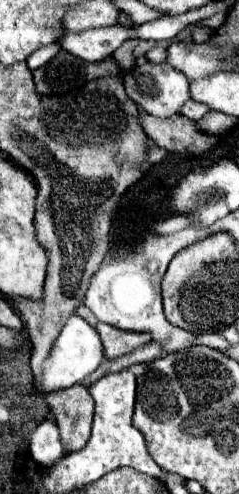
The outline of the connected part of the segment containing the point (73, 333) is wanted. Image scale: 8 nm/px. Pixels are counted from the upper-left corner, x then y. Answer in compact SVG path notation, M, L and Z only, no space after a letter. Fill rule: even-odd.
M73 314L67 320L67 324L63 326L63 330L61 330L59 338L55 340L55 344L51 346L51 352L49 352L49 356L43 362L41 380L33 382L35 390L39 394L51 394L51 392L69 388L73 384L79 384L87 374L91 374L91 370L95 370L95 366L99 366L105 360L101 348L103 346L101 346L99 334L83 318L79 318L79 316Z

